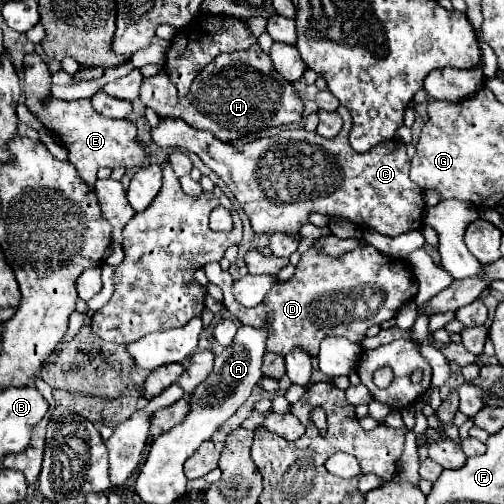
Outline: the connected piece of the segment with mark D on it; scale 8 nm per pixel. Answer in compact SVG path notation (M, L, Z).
M370 245L356 247L338 259L308 249L296 267L296 275L278 283L266 299L252 309L242 307L234 299L234 281L228 271L222 271L218 263L206 263L202 269L210 283L224 291L224 305L234 317L250 327L270 327L266 349L278 355L286 355L294 347L302 347L306 353L318 355L320 341L330 335L340 335L360 343L366 337L368 327L396 317L400 307L418 293L410 267L404 261L378 253Z

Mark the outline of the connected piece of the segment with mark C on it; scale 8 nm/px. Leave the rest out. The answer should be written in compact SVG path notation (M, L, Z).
M340 105L338 115L344 125L336 139L322 139L314 131L306 129L286 129L274 137L256 139L250 143L234 145L216 139L210 131L200 131L186 125L182 119L162 119L158 127L152 129L152 141L160 147L172 147L180 151L196 153L232 191L236 201L242 205L256 233L274 233L274 231L300 231L304 223L308 223L310 213L322 213L338 219L346 219L356 223L358 227L372 227L382 235L402 235L406 231L422 229L424 223L424 193L422 189L410 181L408 169L410 159L406 155L406 145L400 139L390 139L386 143L378 143L366 153L352 151L348 143L348 131L352 127L350 113Z

